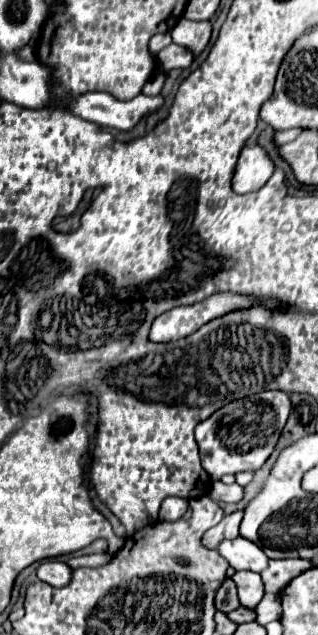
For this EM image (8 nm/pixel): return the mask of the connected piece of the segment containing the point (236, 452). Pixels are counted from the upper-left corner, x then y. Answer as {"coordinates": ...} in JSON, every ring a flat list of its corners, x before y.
{"coordinates":[[263,390,249,398,233,400,223,408,219,408,217,412,213,412,213,416,199,422,195,428,195,438,199,444,201,464,205,472,213,480,219,480,225,474,237,474,243,470,253,472,261,468,275,448,289,412,291,412,289,396,277,390]]}

